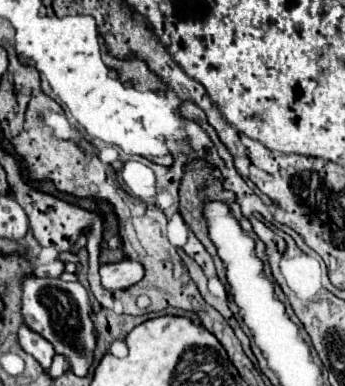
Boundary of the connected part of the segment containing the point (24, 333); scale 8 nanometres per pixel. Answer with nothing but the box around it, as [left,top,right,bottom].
[18,324,54,370]

